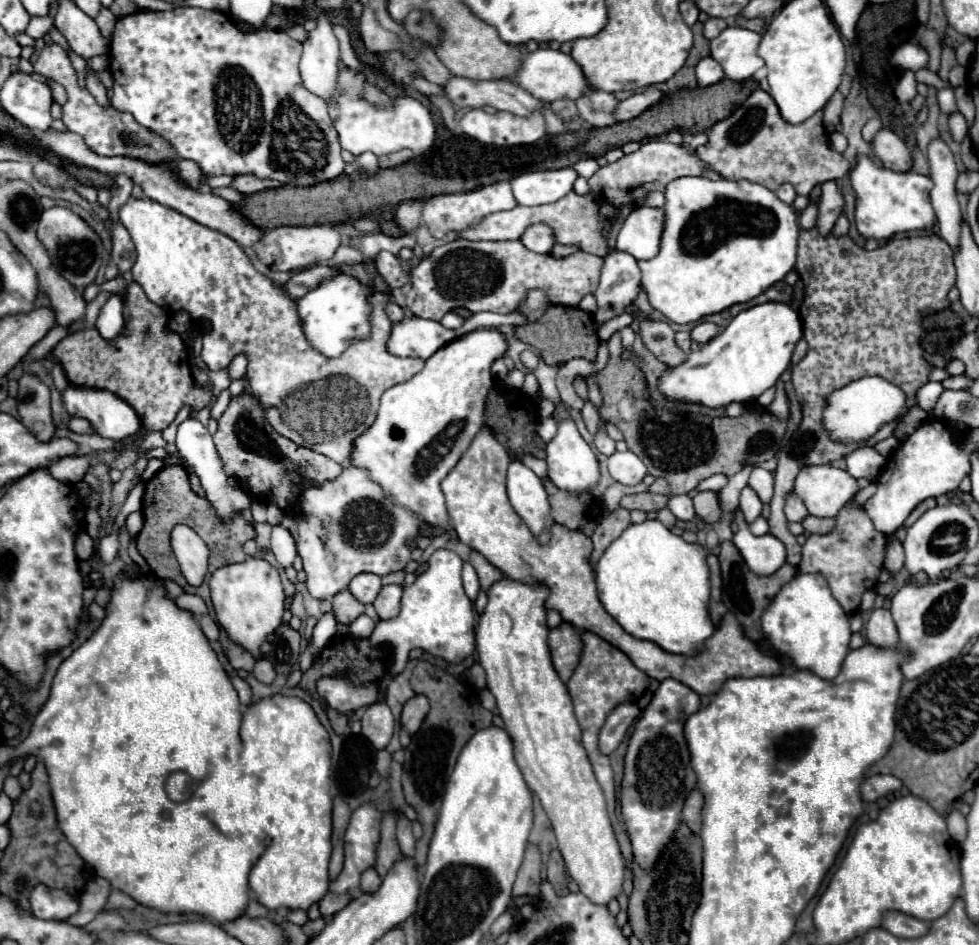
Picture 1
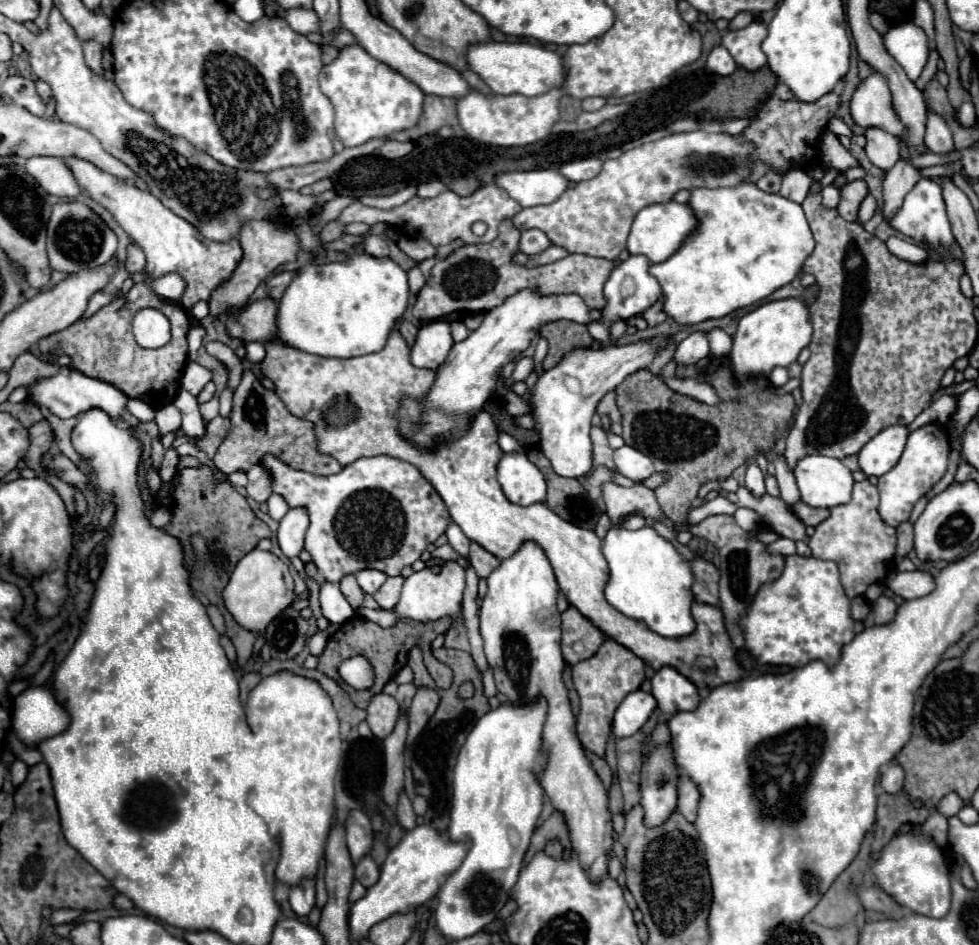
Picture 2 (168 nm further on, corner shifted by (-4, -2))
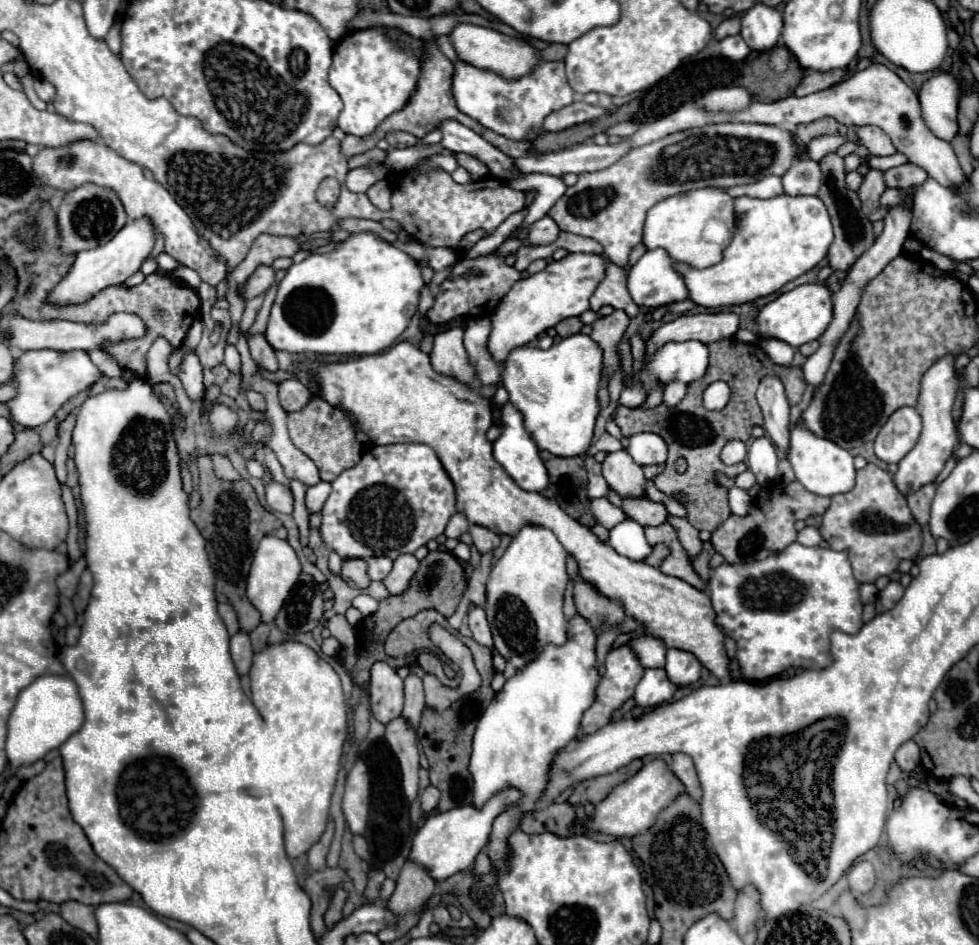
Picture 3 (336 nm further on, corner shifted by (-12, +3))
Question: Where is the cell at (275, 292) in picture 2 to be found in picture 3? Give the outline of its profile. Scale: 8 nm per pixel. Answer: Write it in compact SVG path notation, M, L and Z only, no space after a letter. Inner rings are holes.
M259 265L253 275L239 287L239 295L243 299L251 299L259 293L265 293L275 283L275 271L269 265Z

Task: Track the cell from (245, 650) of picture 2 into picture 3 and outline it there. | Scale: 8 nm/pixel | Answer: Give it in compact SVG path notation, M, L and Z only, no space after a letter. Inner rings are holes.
M199 457L199 493L201 493L201 505L197 509L191 509L191 519L199 527L201 535L207 541L207 551L211 565L215 569L217 577L217 591L229 597L231 605L235 607L239 615L241 629L245 633L253 631L261 623L259 611L249 603L245 595L247 587L247 573L251 567L253 553L261 541L261 537L273 533L275 529L281 527L281 521L269 513L257 499L255 489L247 481L217 481L213 467L211 467L211 457Z

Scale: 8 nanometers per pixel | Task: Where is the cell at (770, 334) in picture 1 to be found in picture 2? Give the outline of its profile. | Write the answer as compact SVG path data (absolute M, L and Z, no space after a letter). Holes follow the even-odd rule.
M797 298L773 300L745 314L739 320L737 332L733 334L731 352L727 356L731 362L731 370L735 372L735 380L745 382L747 378L753 376L769 378L773 368L777 366L787 368L797 360L799 352L809 344L811 334L813 334L813 326L811 326L807 306Z

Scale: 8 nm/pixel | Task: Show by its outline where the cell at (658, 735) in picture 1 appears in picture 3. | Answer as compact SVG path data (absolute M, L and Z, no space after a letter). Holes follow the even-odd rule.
M667 649L667 663L665 663L665 671L667 677L683 687L683 685L691 685L699 679L701 673L701 663L699 659L683 649Z

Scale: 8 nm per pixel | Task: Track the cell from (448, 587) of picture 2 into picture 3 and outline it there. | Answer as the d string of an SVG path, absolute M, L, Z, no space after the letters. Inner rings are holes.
M357 595L353 599L353 607L357 607L363 617L371 617L371 613L375 613L375 599L369 595Z

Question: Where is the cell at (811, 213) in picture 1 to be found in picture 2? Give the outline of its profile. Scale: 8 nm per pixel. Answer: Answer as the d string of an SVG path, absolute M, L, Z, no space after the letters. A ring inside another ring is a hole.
M835 186L823 188L821 196L823 196L823 206L825 208L835 208L839 204L839 188L835 188Z

